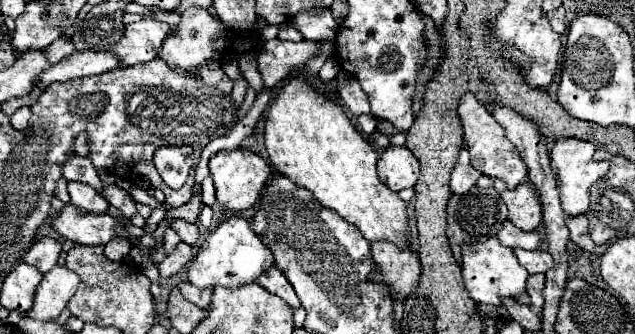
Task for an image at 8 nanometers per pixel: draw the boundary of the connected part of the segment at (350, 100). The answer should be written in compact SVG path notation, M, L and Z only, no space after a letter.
M351 77L351 83L347 85L339 85L339 97L341 101L349 107L349 111L353 115L363 115L363 113L371 113L369 107L369 99L363 93L363 89L359 87L359 81Z

